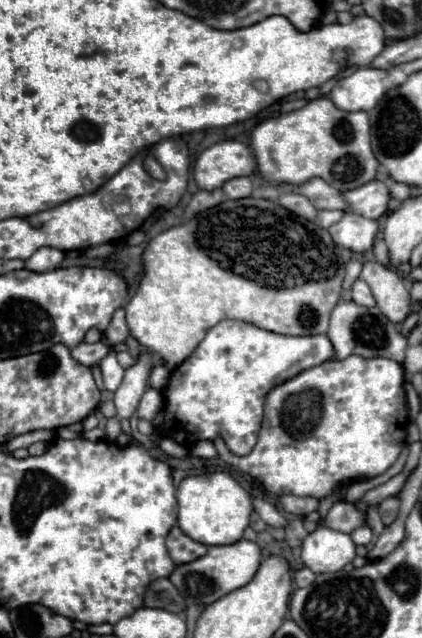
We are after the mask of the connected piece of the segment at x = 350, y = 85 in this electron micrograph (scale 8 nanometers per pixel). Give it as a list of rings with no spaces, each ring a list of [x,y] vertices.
[[[365,67],[339,79],[331,89],[331,101],[343,111],[371,111],[387,89],[391,89],[387,71]]]

